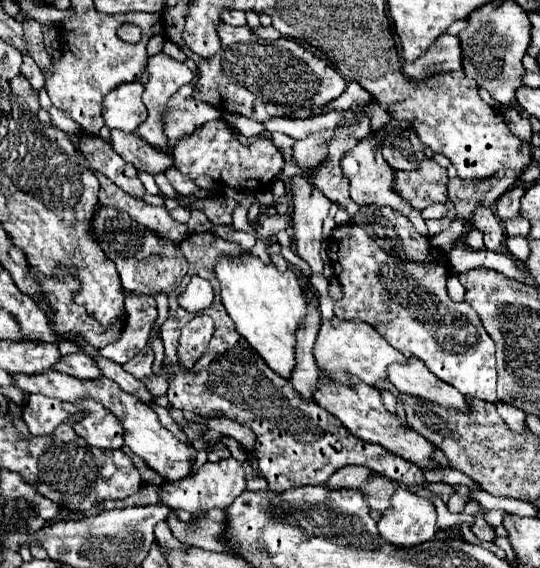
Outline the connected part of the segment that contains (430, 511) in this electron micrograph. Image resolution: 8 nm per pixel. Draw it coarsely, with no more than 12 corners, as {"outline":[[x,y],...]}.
{"outline":[[398,487],[378,521],[386,541],[402,547],[436,533],[432,499]]}

